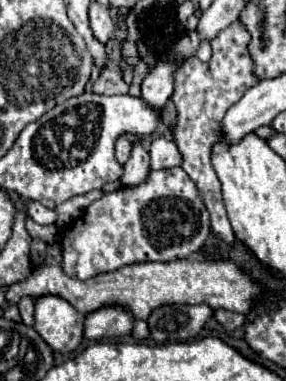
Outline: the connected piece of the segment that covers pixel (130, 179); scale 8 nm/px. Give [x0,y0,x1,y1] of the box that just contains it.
[121,141,151,187]

